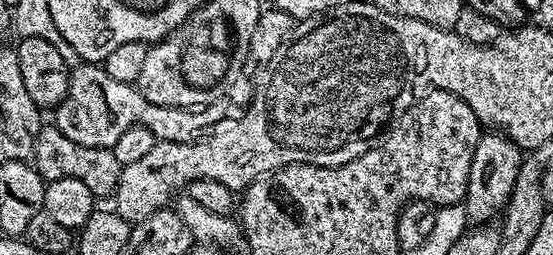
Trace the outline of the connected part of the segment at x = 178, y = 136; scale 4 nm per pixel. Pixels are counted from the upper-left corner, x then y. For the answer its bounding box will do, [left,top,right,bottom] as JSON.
[55,63,226,149]

